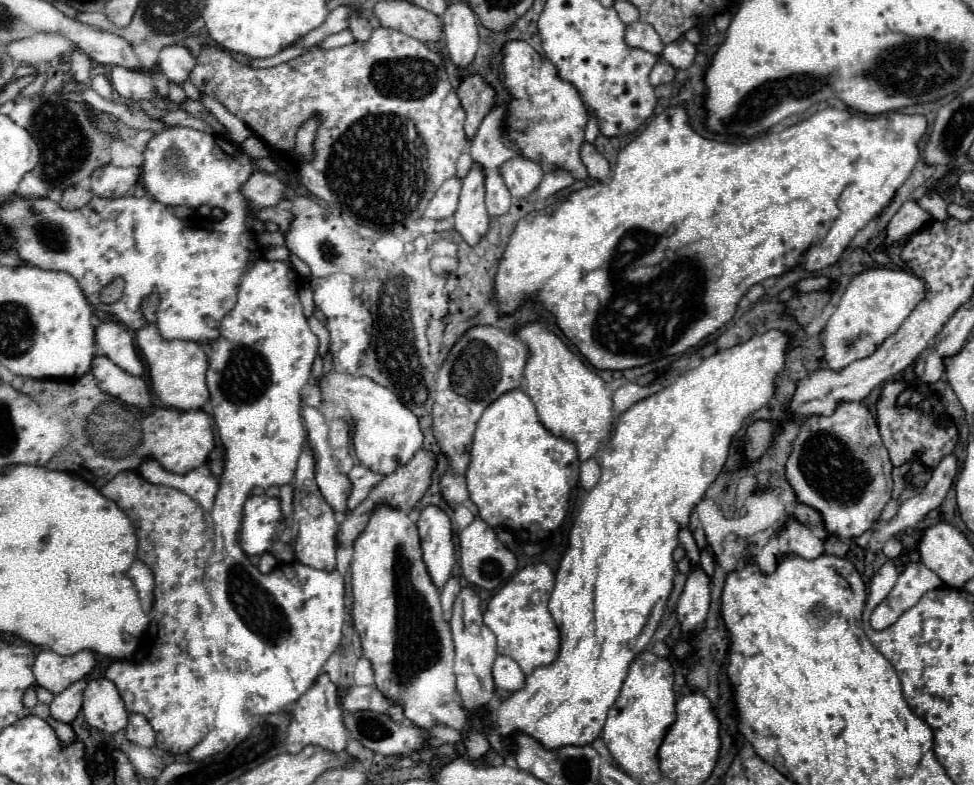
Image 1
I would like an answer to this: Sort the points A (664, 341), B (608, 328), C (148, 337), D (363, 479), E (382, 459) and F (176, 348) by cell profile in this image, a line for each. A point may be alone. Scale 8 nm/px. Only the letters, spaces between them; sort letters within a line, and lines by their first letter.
A B
C F
D
E

